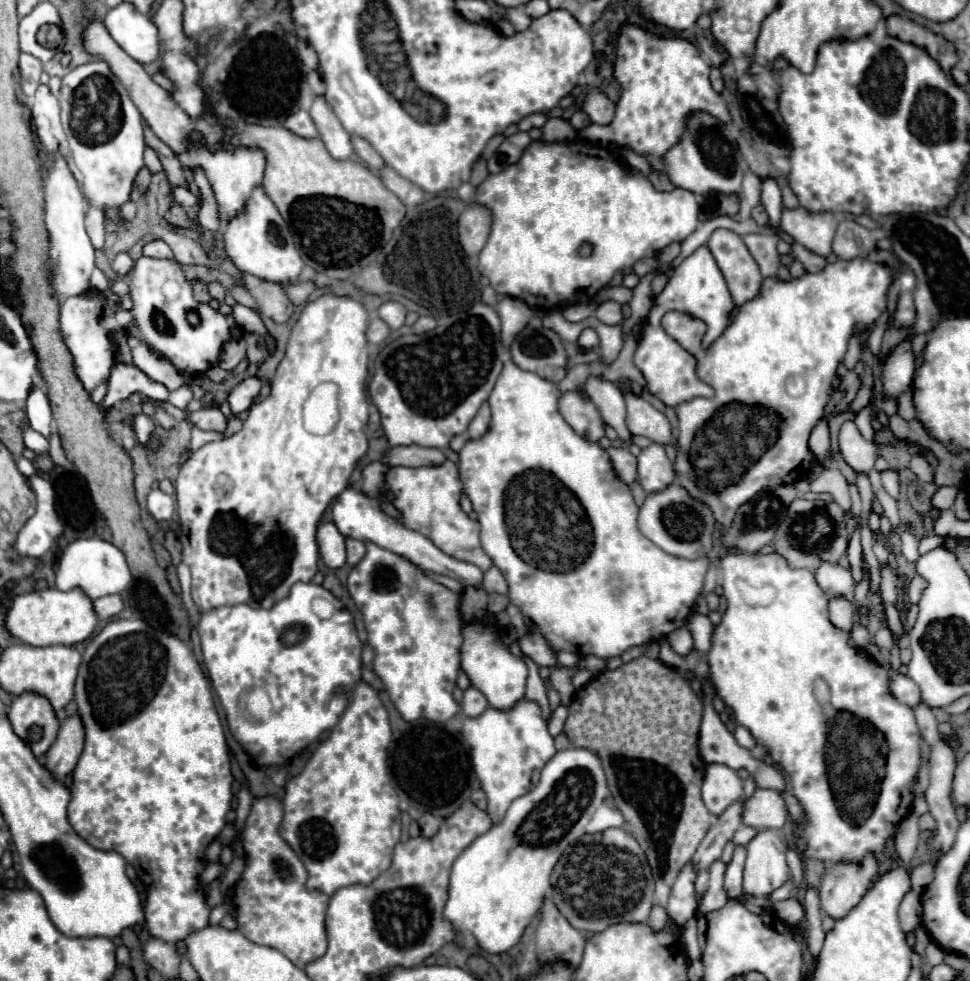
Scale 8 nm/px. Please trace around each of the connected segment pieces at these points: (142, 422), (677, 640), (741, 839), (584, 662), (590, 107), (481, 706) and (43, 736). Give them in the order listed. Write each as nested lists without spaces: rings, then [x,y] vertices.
[[[138,414],[134,418],[134,432],[136,432],[136,440],[140,444],[148,444],[152,440],[154,434],[154,422],[148,414]]]
[[[680,628],[680,630],[674,630],[672,634],[668,634],[666,636],[666,640],[668,640],[668,644],[672,646],[672,650],[676,652],[676,654],[680,654],[680,656],[686,656],[686,654],[690,654],[692,652],[692,634],[690,634],[690,630],[688,628]]]
[[[740,826],[738,830],[736,830],[736,834],[734,834],[734,838],[732,838],[732,842],[734,844],[742,844],[742,846],[746,846],[752,838],[754,838],[754,834],[756,834],[758,830],[756,828],[748,828],[748,826]]]
[[[588,656],[588,658],[582,658],[582,660],[578,662],[578,666],[580,666],[580,668],[588,668],[588,670],[592,670],[594,674],[600,674],[600,672],[604,670],[604,660]]]
[[[592,88],[586,94],[586,98],[582,100],[582,104],[578,104],[574,108],[584,110],[590,116],[590,120],[596,124],[608,124],[614,118],[614,102],[596,88]]]
[[[470,686],[464,692],[464,700],[462,700],[460,708],[462,708],[462,714],[464,716],[476,718],[476,716],[480,716],[488,708],[488,700],[486,700],[486,696],[480,690],[476,690],[474,686]]]
[[[36,692],[18,694],[12,700],[8,718],[16,734],[32,746],[32,752],[38,758],[44,756],[48,748],[54,744],[58,728],[60,728],[58,716],[50,700]]]

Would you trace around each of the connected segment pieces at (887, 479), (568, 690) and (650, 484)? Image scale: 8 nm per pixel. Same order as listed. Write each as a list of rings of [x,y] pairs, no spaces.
[[[888,468],[888,470],[884,470],[882,472],[882,486],[884,486],[884,490],[890,494],[890,496],[898,496],[898,470],[892,470],[892,468]]]
[[[556,668],[552,674],[550,674],[550,684],[552,688],[560,694],[560,700],[562,704],[568,706],[574,698],[576,690],[572,686],[572,674],[574,674],[576,668]]]
[[[650,444],[640,452],[638,482],[646,492],[664,490],[664,486],[674,482],[674,468],[662,444]]]

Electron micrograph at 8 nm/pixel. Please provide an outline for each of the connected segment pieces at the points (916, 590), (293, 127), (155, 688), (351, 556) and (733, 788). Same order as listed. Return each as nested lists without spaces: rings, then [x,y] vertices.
[[[916,575],[910,581],[906,593],[911,604],[918,604],[918,602],[920,601],[922,592],[924,591],[926,586],[927,586],[926,581],[919,575]]]
[[[298,110],[296,114],[290,114],[284,122],[284,128],[294,132],[296,136],[302,138],[316,138],[316,126],[312,126],[312,118],[308,118],[306,110]]]
[[[112,620],[106,624],[106,628],[86,646],[84,656],[82,656],[82,666],[78,672],[76,680],[76,696],[74,700],[78,702],[78,714],[86,726],[86,744],[84,752],[74,768],[72,774],[72,800],[68,806],[68,820],[72,828],[92,846],[98,850],[114,850],[126,858],[128,864],[132,864],[142,882],[148,886],[148,900],[144,906],[146,912],[146,928],[154,938],[160,938],[168,944],[174,944],[176,940],[184,940],[192,930],[200,930],[200,926],[208,924],[210,908],[206,904],[206,894],[202,884],[198,884],[198,874],[206,866],[206,846],[220,834],[220,830],[226,824],[226,814],[230,810],[232,802],[232,772],[230,772],[230,756],[228,756],[228,746],[226,746],[226,736],[224,728],[220,724],[218,712],[214,708],[212,692],[208,686],[208,680],[204,678],[200,664],[196,662],[190,646],[182,642],[180,638],[172,634],[164,634],[162,630],[152,630],[144,620]]]
[[[346,538],[346,562],[348,562],[350,566],[358,564],[364,554],[366,554],[366,546],[364,546],[362,540]]]
[[[708,764],[704,784],[702,784],[702,800],[712,814],[722,814],[732,800],[738,800],[742,794],[742,780],[738,774],[724,764]]]

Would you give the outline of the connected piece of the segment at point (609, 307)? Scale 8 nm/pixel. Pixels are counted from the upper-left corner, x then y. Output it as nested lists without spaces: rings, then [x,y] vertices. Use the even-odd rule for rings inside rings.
[[[614,300],[602,302],[602,304],[596,308],[594,316],[596,316],[600,322],[604,322],[604,324],[620,324],[620,322],[622,322],[620,304],[614,302]]]

